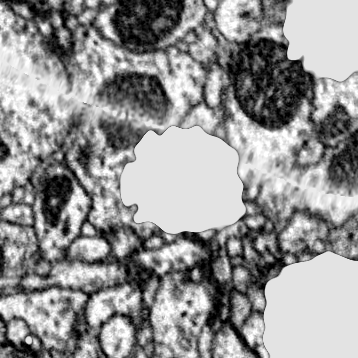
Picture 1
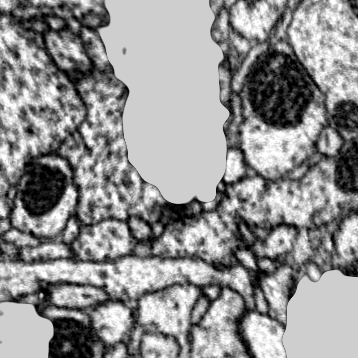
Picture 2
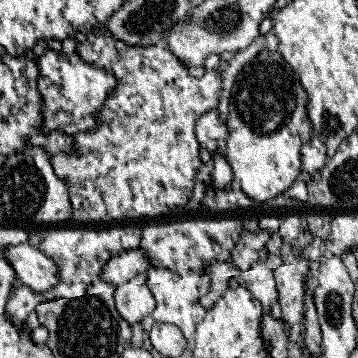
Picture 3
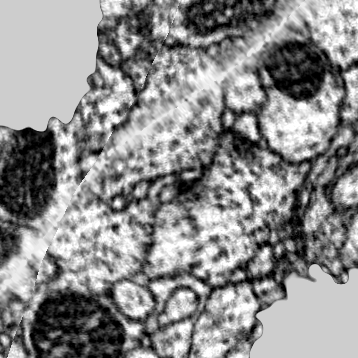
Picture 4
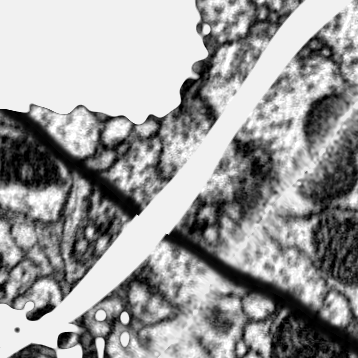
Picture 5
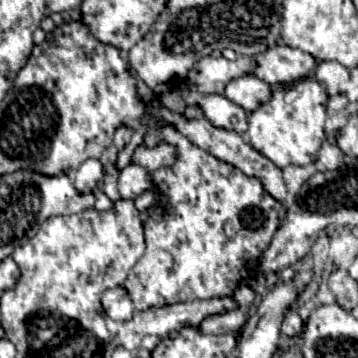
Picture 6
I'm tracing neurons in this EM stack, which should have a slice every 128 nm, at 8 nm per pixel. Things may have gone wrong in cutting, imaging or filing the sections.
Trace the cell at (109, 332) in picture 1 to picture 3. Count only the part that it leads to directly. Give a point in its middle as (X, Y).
(133, 300)

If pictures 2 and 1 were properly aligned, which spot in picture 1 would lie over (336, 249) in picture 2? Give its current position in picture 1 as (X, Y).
(352, 252)

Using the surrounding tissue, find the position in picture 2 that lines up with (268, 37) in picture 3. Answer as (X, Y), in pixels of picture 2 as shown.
(279, 37)

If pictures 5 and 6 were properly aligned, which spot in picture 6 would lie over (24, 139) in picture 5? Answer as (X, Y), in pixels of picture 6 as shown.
(340, 171)

